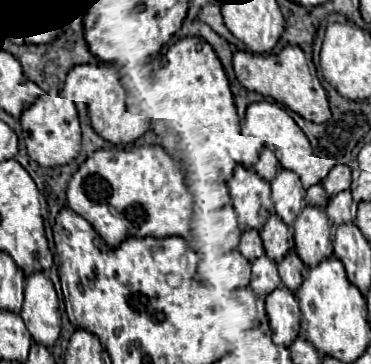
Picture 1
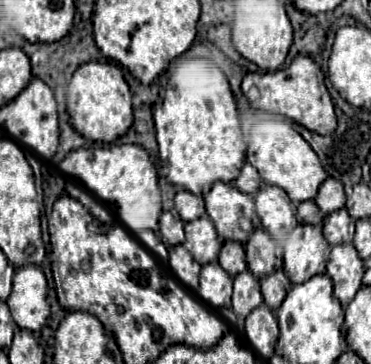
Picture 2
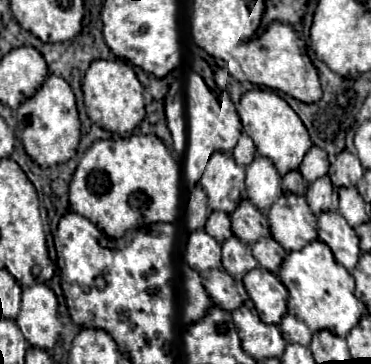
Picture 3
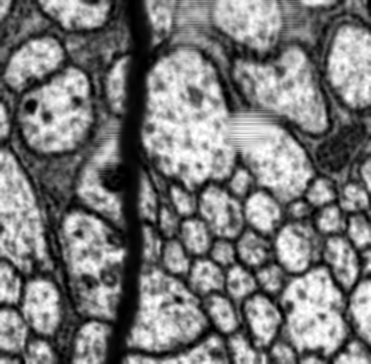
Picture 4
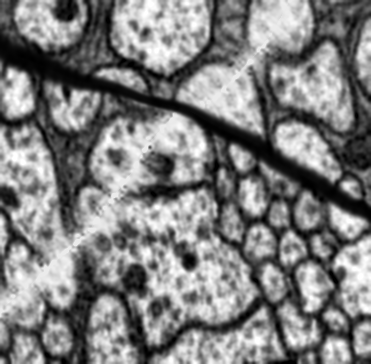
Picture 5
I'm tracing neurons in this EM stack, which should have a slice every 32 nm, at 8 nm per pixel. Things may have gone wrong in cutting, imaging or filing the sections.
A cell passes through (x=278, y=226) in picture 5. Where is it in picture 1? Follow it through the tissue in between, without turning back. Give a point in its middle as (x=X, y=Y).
(x=250, y=245)

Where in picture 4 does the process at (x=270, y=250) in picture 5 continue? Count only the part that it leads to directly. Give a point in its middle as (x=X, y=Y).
(x=207, y=279)

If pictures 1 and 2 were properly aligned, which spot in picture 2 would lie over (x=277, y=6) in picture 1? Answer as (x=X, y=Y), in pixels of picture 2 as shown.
(x=288, y=20)

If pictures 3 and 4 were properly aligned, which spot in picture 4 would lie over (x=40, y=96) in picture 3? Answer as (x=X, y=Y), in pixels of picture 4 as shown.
(x=50, y=83)

